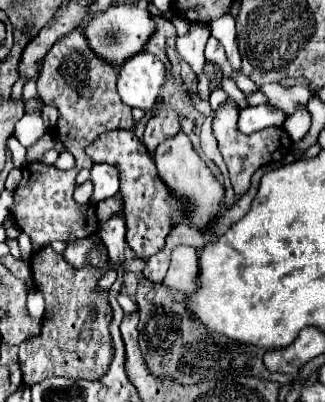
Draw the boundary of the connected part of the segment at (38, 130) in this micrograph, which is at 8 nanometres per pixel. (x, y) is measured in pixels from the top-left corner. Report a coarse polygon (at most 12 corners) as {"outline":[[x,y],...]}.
{"outline":[[40,111],[16,123],[16,139],[30,147],[48,133]]}

